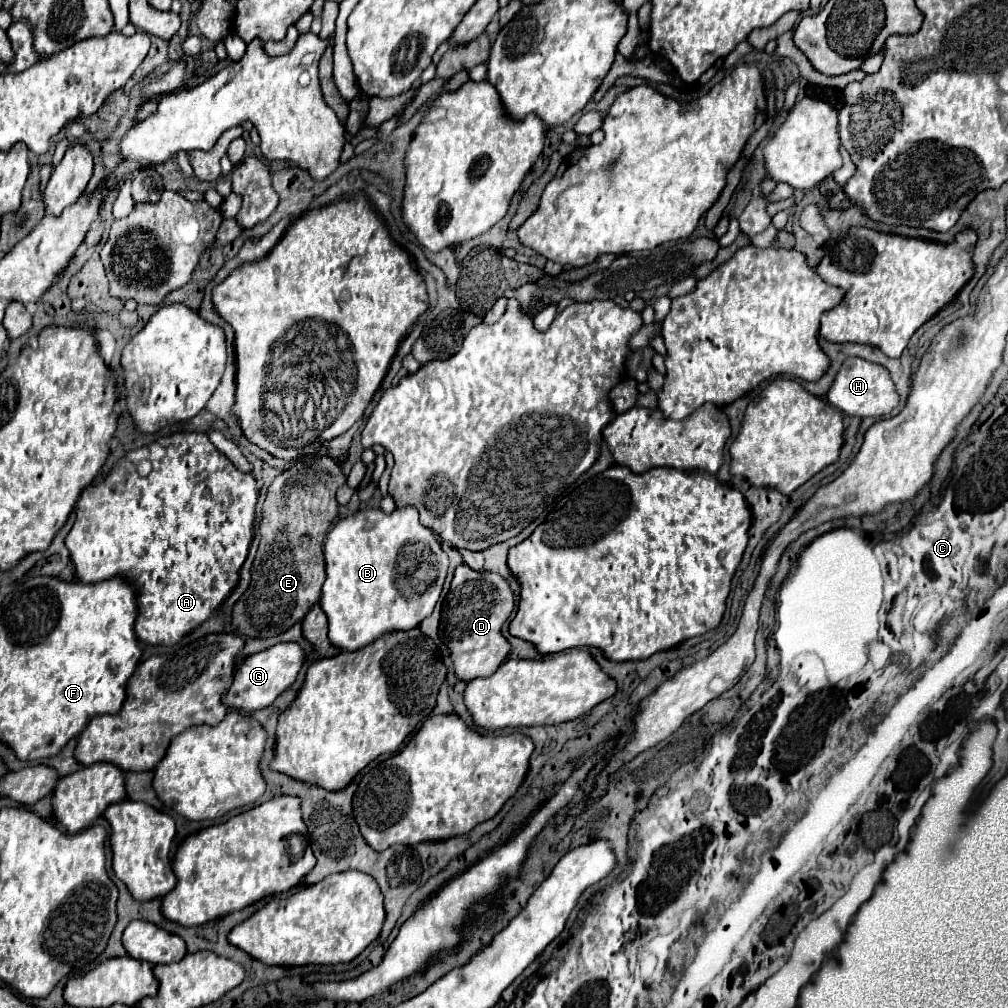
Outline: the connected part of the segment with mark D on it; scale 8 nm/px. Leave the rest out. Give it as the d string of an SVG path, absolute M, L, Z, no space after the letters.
M466 565L456 567L450 591L448 591L448 595L444 597L444 603L442 603L440 637L446 643L446 647L450 649L450 657L452 657L452 663L454 663L454 673L456 673L458 679L472 681L472 679L478 679L478 677L488 677L500 667L500 663L510 653L508 641L502 637L502 625L510 617L512 609L514 609L514 593L500 575L486 573L486 571L476 573L474 569L466 567Z

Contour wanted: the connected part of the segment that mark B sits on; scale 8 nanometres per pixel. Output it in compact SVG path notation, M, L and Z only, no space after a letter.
M414 507L394 509L392 513L384 513L382 509L362 509L342 519L326 535L324 555L328 577L322 587L320 607L328 617L330 643L342 651L362 649L384 633L418 627L432 613L448 571L448 555L442 551L434 533L420 525Z

